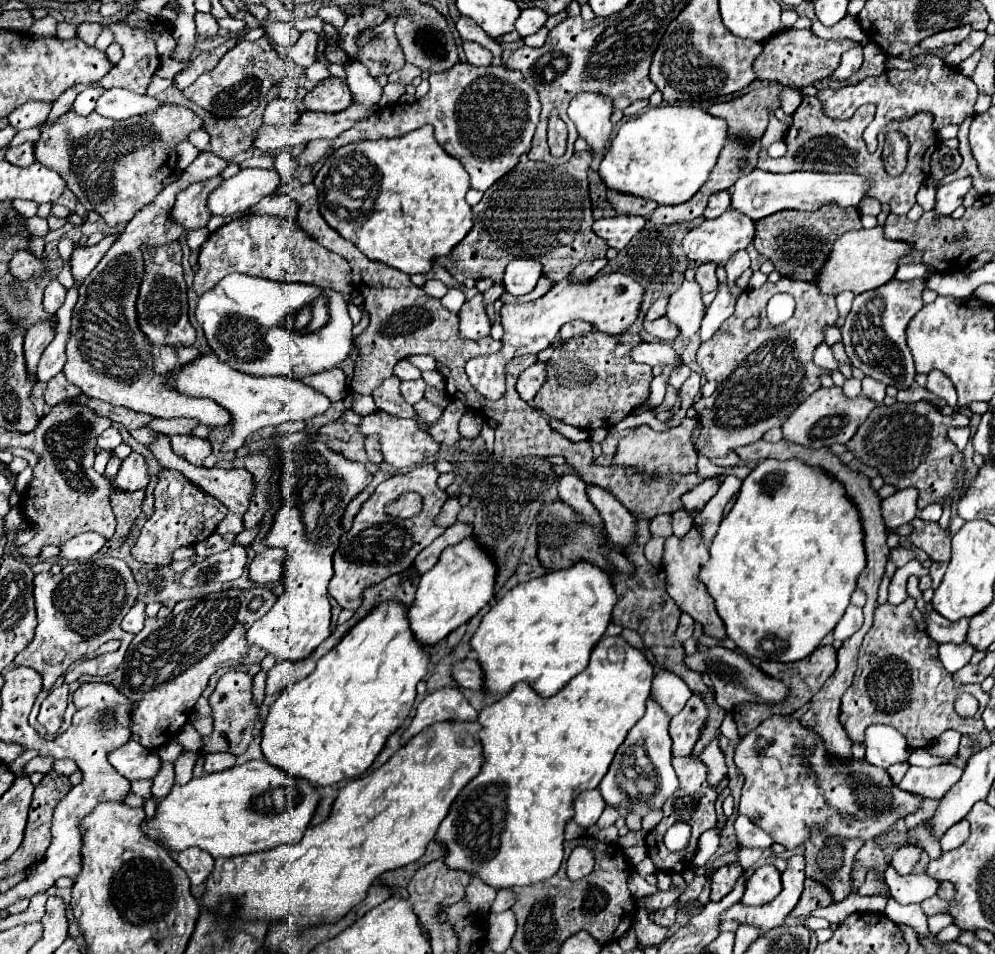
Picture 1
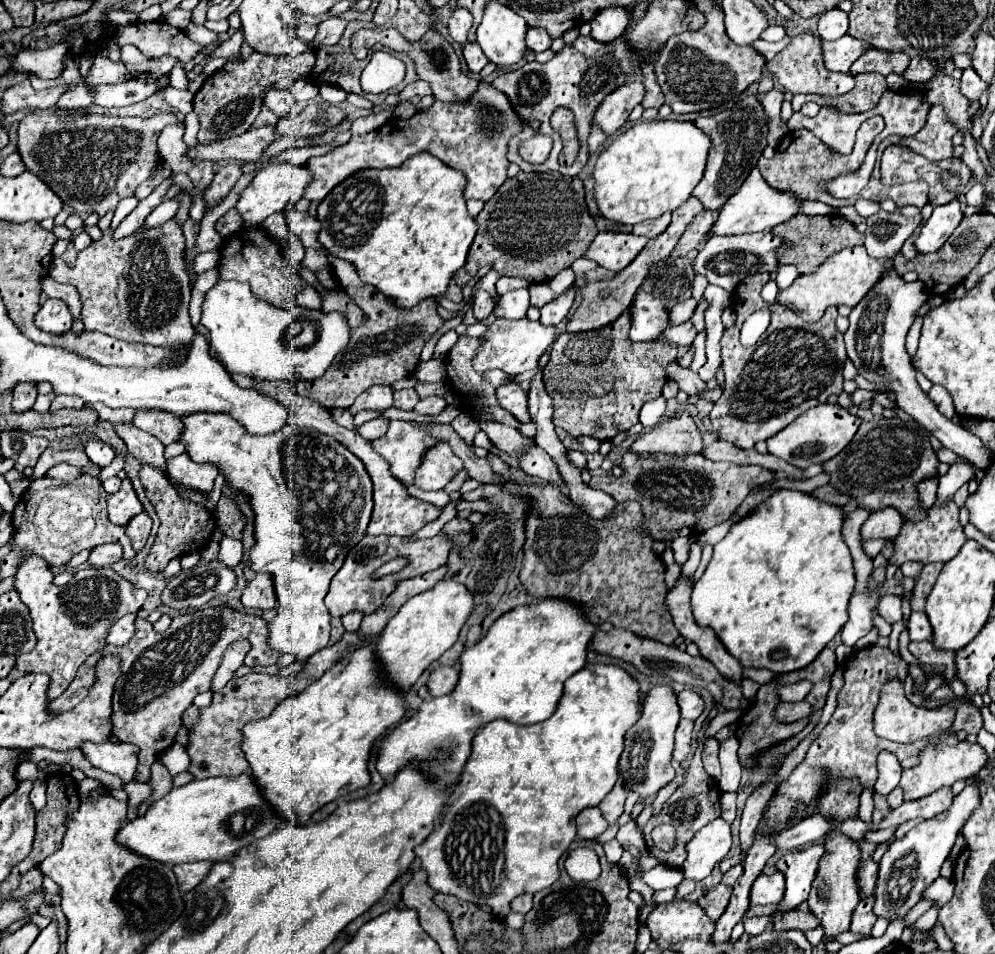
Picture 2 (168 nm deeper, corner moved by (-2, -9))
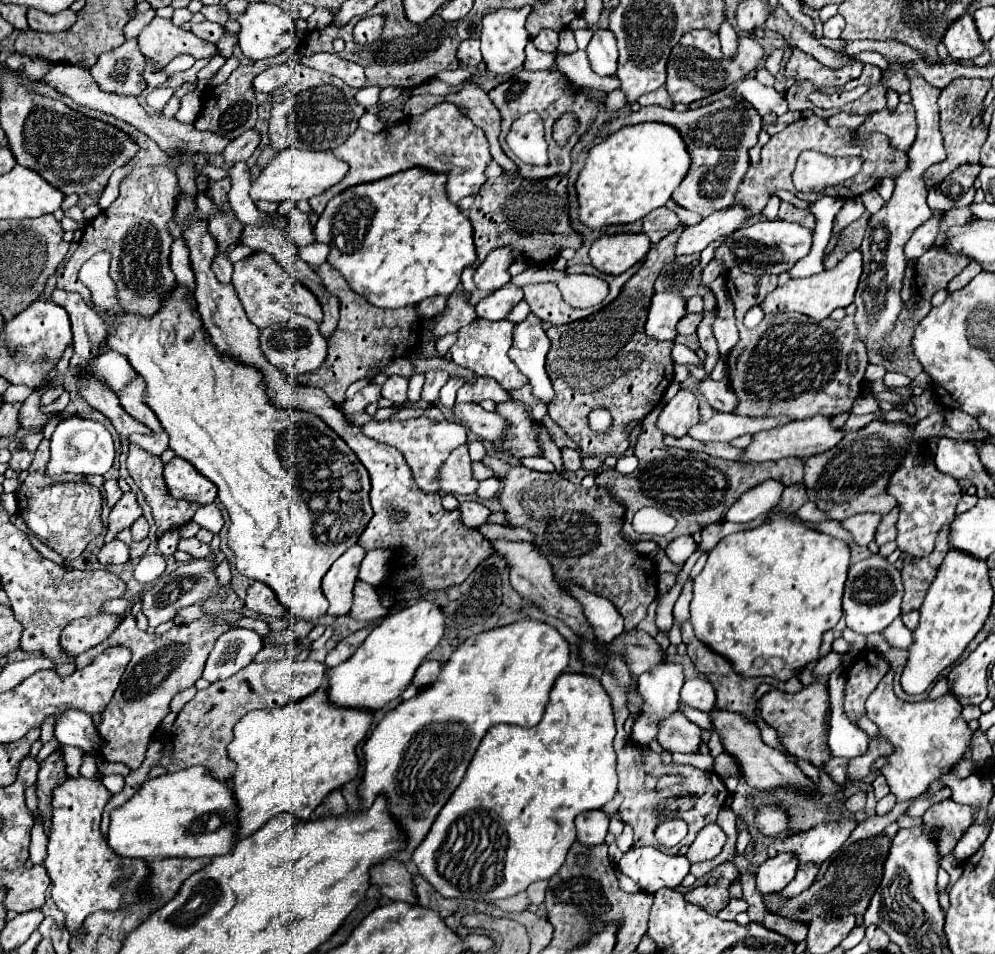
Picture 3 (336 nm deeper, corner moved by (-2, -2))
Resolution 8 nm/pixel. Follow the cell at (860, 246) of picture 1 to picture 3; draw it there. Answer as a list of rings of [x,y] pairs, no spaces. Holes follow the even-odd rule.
[[[853,251],[849,253],[837,267],[823,271],[819,275],[811,275],[805,279],[791,279],[785,285],[779,285],[775,291],[771,291],[763,301],[761,301],[761,309],[765,315],[769,313],[803,313],[815,321],[823,321],[831,315],[831,311],[835,311],[837,307],[847,307],[853,303],[853,293],[857,289],[857,281],[861,277],[861,251]]]

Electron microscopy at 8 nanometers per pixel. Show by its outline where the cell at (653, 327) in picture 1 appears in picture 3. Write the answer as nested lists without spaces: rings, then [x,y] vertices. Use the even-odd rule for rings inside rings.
[[[699,313],[699,315],[685,315],[681,321],[679,321],[679,325],[677,325],[677,329],[679,329],[679,335],[695,335],[695,331],[697,331],[697,325],[701,323],[701,319],[703,319],[703,315]]]

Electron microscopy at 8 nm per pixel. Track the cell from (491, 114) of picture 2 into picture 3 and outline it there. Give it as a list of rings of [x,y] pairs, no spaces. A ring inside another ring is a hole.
[[[439,103],[425,111],[423,115],[403,119],[401,123],[387,127],[385,131],[373,135],[365,129],[357,129],[341,147],[337,147],[333,153],[341,157],[343,161],[349,161],[349,173],[345,179],[329,189],[329,193],[317,195],[309,199],[309,205],[317,215],[323,213],[327,201],[331,197],[337,197],[345,189],[359,185],[359,183],[373,183],[383,177],[395,175],[399,171],[407,171],[413,167],[421,167],[435,173],[447,175],[447,197],[451,203],[457,203],[459,199],[467,195],[477,195],[481,185],[485,183],[485,165],[491,161],[489,145],[485,139],[485,133],[481,133],[479,127],[475,127],[469,117],[461,115],[459,109],[455,109],[453,103]]]

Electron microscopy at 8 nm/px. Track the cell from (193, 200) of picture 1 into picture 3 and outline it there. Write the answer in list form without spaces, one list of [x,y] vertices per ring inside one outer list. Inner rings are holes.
[[[249,129],[243,135],[239,135],[237,139],[233,139],[223,151],[227,165],[233,165],[235,161],[247,161],[259,143],[261,143],[261,135],[255,129]]]

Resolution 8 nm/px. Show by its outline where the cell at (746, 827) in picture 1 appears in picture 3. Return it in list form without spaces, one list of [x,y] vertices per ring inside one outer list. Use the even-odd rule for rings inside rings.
[[[945,799],[937,805],[933,805],[925,815],[923,815],[923,827],[925,831],[933,833],[939,849],[939,859],[953,855],[957,841],[961,835],[973,825],[977,809],[969,805],[959,805],[951,799]]]

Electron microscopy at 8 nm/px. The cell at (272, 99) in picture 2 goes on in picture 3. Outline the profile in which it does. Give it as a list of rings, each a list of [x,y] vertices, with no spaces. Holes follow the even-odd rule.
[[[281,63],[281,65],[273,65],[267,71],[263,71],[261,75],[257,75],[253,85],[255,85],[257,91],[263,91],[263,93],[269,95],[277,87],[285,85],[289,79],[291,79],[291,65],[289,63]]]

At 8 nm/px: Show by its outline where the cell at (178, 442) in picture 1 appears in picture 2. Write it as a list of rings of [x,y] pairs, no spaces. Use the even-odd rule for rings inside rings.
[[[187,452],[169,458],[169,478],[177,484],[185,484],[187,488],[211,492],[213,480],[217,476],[217,468],[213,464],[197,464],[191,460]]]

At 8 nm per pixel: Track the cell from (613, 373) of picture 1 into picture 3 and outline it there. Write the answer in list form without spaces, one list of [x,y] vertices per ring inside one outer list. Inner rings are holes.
[[[681,229],[653,245],[643,265],[623,285],[619,297],[605,309],[547,331],[551,349],[547,353],[545,369],[555,389],[555,397],[549,403],[549,415],[579,445],[579,449],[591,457],[623,455],[629,449],[629,431],[625,427],[633,421],[639,423],[647,413],[651,413],[671,385],[674,343],[661,343],[647,337],[645,321],[655,293],[653,283],[659,277],[659,271],[675,259],[673,243],[677,243],[679,235]],[[589,407],[605,407],[611,411],[613,423],[607,431],[591,431],[587,421]]]

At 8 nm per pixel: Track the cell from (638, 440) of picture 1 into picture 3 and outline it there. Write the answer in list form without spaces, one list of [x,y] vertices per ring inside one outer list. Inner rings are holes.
[[[681,389],[663,409],[657,427],[665,435],[683,437],[687,435],[689,427],[699,423],[699,401],[693,391]]]

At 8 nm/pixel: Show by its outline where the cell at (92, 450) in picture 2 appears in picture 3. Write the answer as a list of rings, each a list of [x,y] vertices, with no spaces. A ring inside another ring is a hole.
[[[67,417],[61,419],[57,429],[51,435],[51,457],[45,467],[45,475],[55,477],[63,473],[79,473],[79,475],[105,475],[113,465],[113,439],[111,433],[93,419],[83,417]]]

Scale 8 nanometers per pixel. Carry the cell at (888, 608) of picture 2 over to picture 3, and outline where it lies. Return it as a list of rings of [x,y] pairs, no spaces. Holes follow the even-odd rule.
[[[897,617],[897,621],[893,621],[883,633],[885,641],[891,645],[891,647],[897,647],[897,649],[907,649],[911,645],[911,631],[903,625],[901,617]]]

